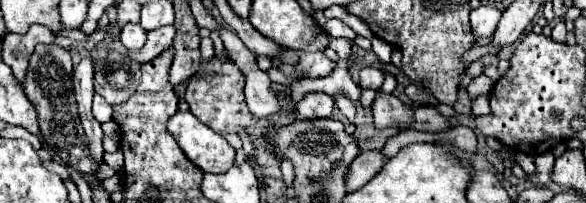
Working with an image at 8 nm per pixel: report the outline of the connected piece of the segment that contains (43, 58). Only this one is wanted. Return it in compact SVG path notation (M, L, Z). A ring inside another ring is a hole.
M38 44L34 54L30 56L30 66L26 72L24 92L28 100L36 106L40 118L40 130L46 144L54 150L54 154L68 166L74 166L82 174L92 174L100 164L92 162L88 154L88 146L84 146L84 128L80 126L80 116L72 92L72 58L70 52L56 44Z

